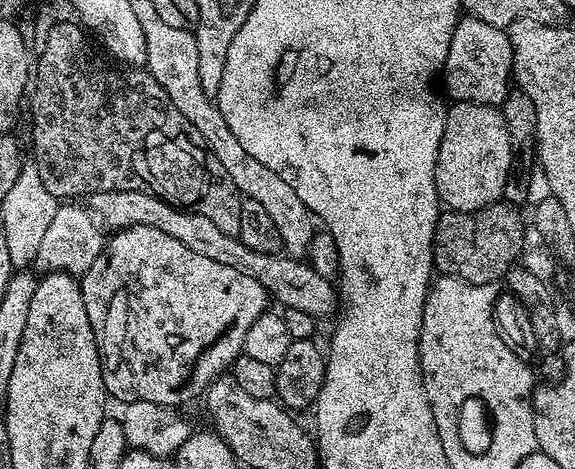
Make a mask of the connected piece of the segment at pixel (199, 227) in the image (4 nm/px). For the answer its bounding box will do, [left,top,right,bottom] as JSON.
[90,189,338,318]

